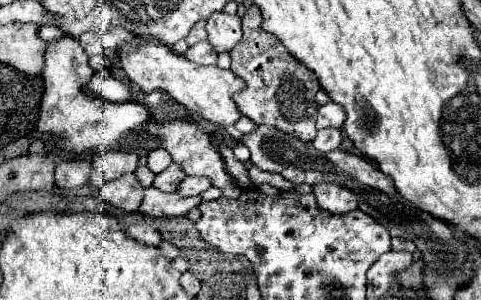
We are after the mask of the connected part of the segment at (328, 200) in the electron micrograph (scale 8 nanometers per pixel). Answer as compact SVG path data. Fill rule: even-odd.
M318 184L314 186L314 196L316 204L328 214L346 214L356 210L356 196L346 188L334 184Z

